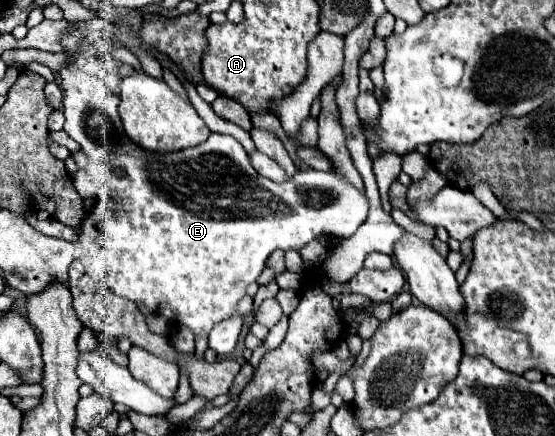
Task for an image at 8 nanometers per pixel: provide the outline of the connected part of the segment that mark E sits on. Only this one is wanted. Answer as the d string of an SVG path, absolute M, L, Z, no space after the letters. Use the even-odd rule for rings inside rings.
M79 20L79 22L69 22L69 26L73 26L73 30L69 34L65 34L61 38L61 46L63 46L63 52L65 56L69 58L69 64L61 66L59 70L59 76L61 76L61 90L63 90L63 112L65 112L65 132L69 134L69 138L73 138L81 150L87 154L89 166L85 169L80 169L81 172L85 172L89 176L89 180L95 184L95 190L97 190L97 196L101 198L107 198L105 200L105 206L99 214L99 208L93 209L91 212L87 212L87 216L80 224L79 239L75 242L81 244L81 256L76 258L69 268L69 284L71 284L71 278L85 278L85 292L87 296L99 296L99 282L105 282L115 294L123 296L123 298L129 298L137 304L143 304L147 306L151 312L159 312L161 316L165 316L169 322L173 324L185 324L187 328L191 328L195 334L199 332L211 332L211 328L229 318L229 316L235 316L237 314L237 302L245 296L245 288L255 282L261 274L261 270L265 268L265 260L269 258L269 254L273 250L301 250L307 242L319 238L321 234L333 234L333 236L341 236L341 238L349 238L355 234L355 230L365 222L367 214L369 214L369 200L363 192L359 192L357 188L353 188L347 180L343 180L343 176L335 174L335 172L317 172L317 170L309 170L309 172L297 172L295 178L287 180L285 184L277 184L277 182L271 182L269 178L263 178L255 172L255 168L251 166L249 158L247 158L247 152L245 148L233 138L233 136L227 136L227 134L211 134L203 144L199 146L193 146L193 148L185 148L185 150L179 150L179 152L169 152L169 154L157 154L157 152L147 152L139 146L135 146L123 132L123 124L121 124L121 118L117 114L117 102L119 102L119 82L121 82L121 76L119 76L119 62L113 60L111 56L99 56L97 48L93 42L87 40L87 36L93 32L93 26L91 26L93 20Z

